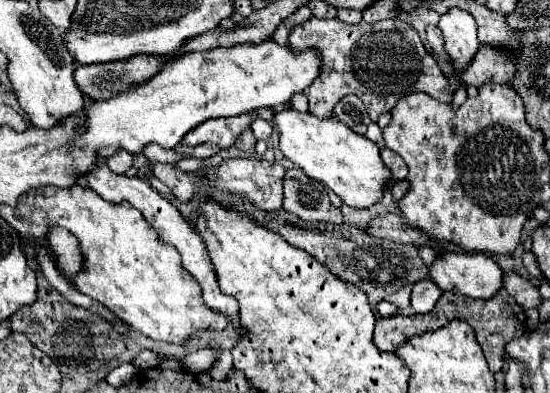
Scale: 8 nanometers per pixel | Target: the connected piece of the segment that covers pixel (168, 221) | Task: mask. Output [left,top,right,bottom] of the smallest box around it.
[85,161,245,337]

